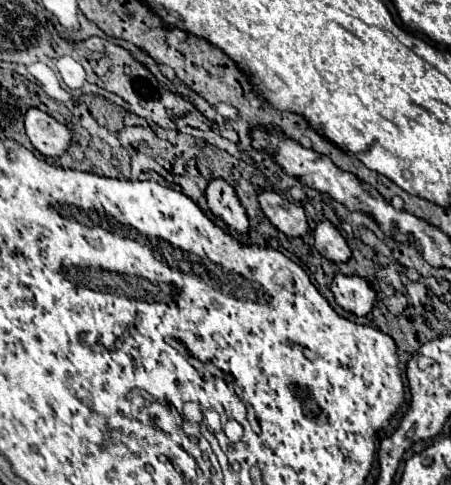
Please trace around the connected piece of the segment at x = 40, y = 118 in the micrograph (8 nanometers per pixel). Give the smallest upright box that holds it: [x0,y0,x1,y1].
[24,107,74,159]

